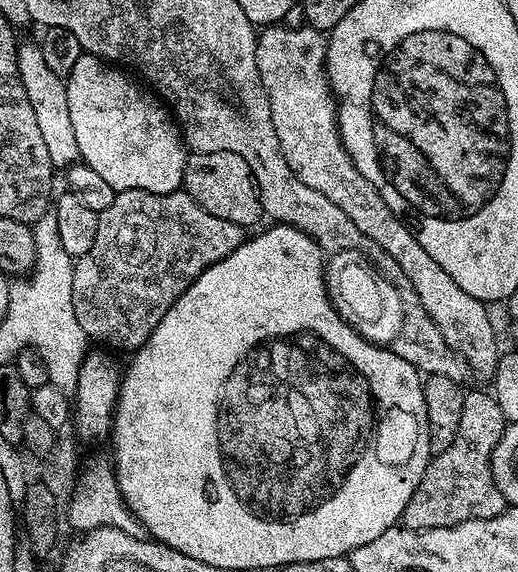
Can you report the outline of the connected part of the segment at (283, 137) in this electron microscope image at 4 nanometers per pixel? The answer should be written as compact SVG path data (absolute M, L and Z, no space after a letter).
M267 26L258 33L256 62L269 98L273 130L277 130L277 141L280 142L281 154L285 154L285 162L289 162L289 170L293 170L305 186L321 190L329 202L341 206L341 210L349 214L353 226L357 226L365 238L373 238L373 242L377 242L377 246L388 252L397 266L409 274L413 290L417 290L417 298L421 298L421 306L425 306L441 332L441 338L445 338L449 347L467 363L468 369L484 378L494 376L501 347L495 341L488 305L473 298L473 294L465 294L465 290L461 290L461 286L457 286L457 282L453 282L453 278L449 278L449 274L445 274L445 270L425 254L425 246L421 246L411 229L395 217L389 206L385 206L381 194L377 194L374 186L357 170L350 154L343 149L337 101L327 79L324 33L310 26L283 27Z

